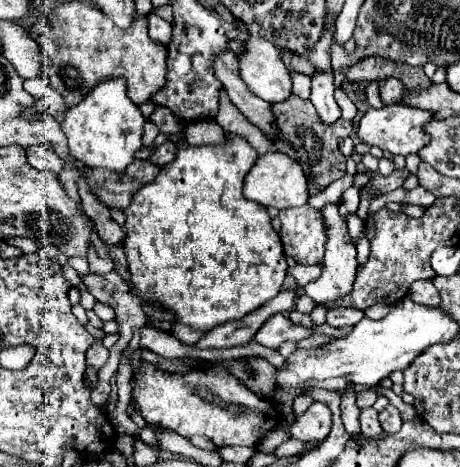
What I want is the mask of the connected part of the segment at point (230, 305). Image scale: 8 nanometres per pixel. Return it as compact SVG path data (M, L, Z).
M230 134L230 138L224 146L180 146L178 158L166 164L152 184L136 192L132 204L124 210L124 254L132 288L158 308L174 314L176 322L200 332L240 320L264 306L280 292L288 270L280 236L272 228L266 208L242 194L244 176L256 162L258 152L242 136Z

